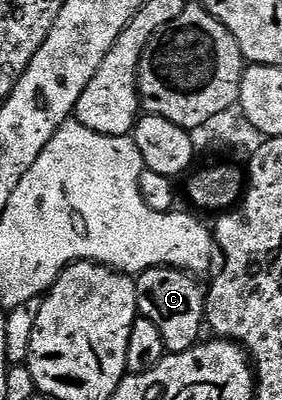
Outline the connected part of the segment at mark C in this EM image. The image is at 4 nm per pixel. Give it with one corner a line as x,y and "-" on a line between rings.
153,267
141,271
134,279
138,314
141,318
152,321
156,329
160,329
160,337
164,337
164,345
171,355
179,355
198,346
203,338
206,296
203,288
198,288
197,282
199,280
193,274
179,271
176,267

